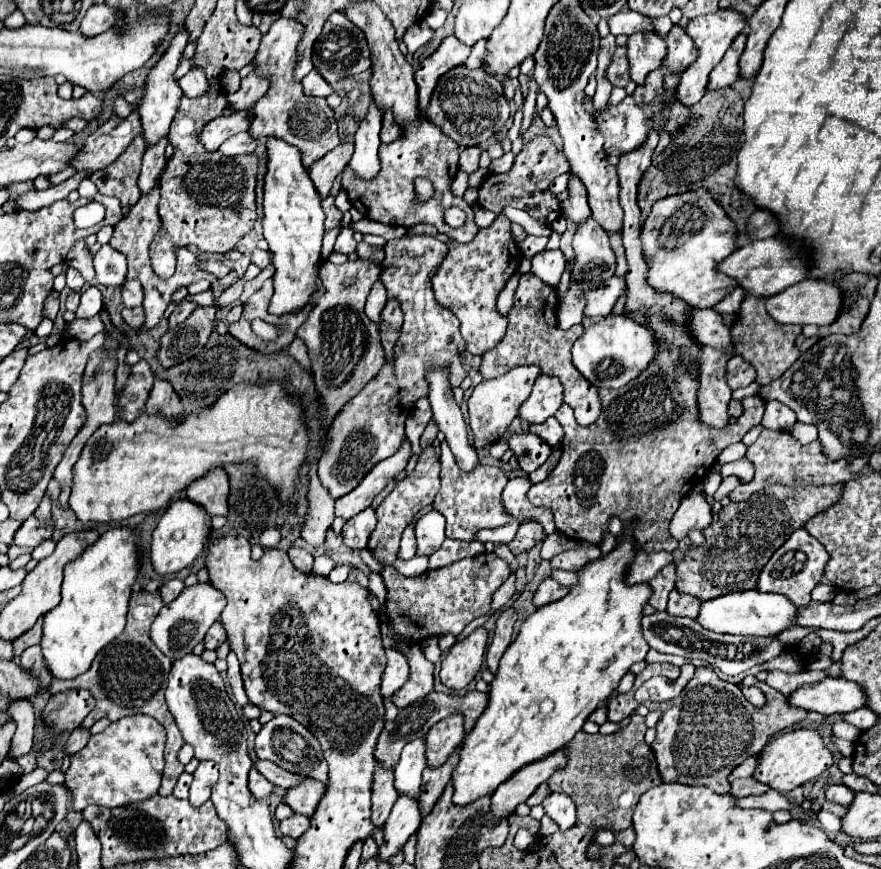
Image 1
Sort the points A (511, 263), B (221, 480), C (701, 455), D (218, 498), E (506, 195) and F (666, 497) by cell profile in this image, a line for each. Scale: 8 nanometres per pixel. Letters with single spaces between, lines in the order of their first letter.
A
B D
C F
E

